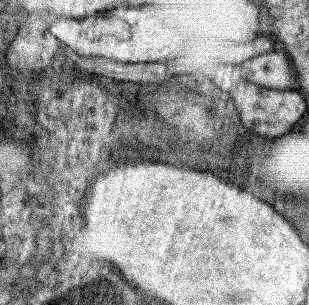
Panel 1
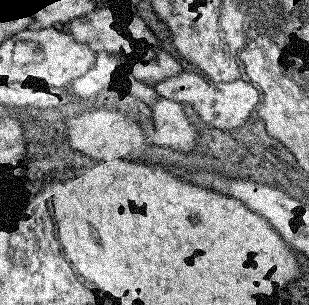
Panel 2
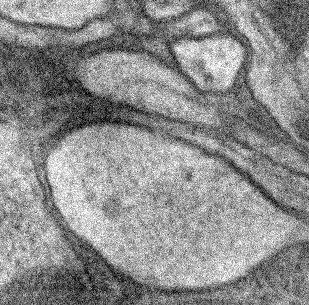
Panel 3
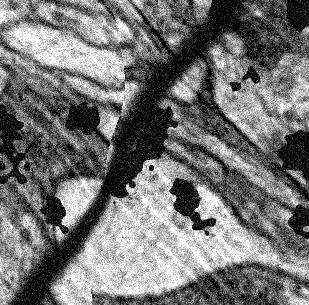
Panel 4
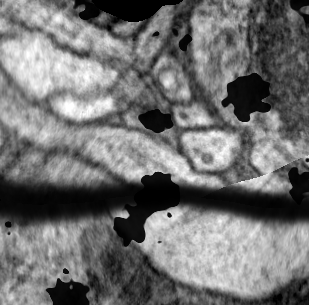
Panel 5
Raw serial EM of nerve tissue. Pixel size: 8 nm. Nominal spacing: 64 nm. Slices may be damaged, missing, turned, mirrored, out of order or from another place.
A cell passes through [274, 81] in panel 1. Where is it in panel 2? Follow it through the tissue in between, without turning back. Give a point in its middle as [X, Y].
[190, 88]

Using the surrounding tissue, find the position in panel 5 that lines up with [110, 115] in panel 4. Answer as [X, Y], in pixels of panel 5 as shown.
[97, 131]

